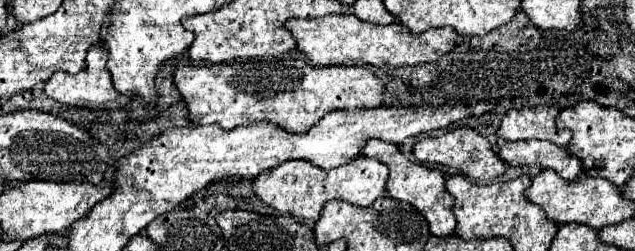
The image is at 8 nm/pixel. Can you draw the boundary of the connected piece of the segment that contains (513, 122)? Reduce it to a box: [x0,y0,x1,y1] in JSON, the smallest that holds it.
[498,105,572,147]

